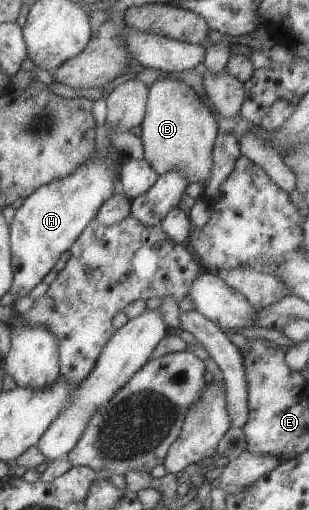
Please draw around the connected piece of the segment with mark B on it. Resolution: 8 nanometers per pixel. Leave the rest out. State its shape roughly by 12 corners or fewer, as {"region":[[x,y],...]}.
{"region":[[182,80],[147,86],[144,160],[205,187],[217,115]]}

